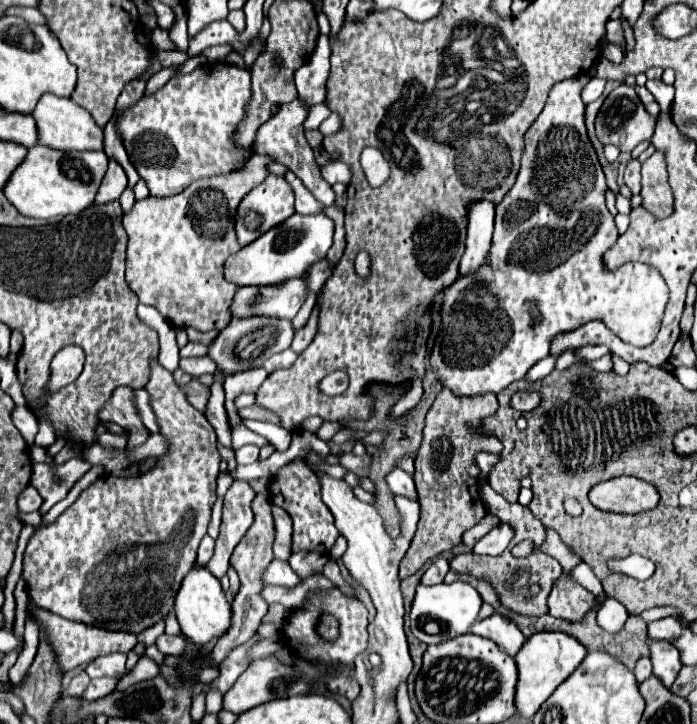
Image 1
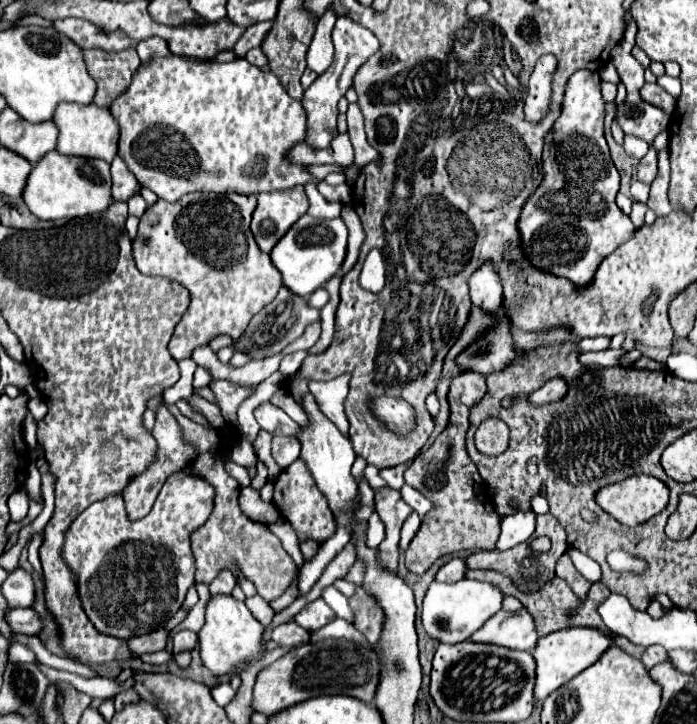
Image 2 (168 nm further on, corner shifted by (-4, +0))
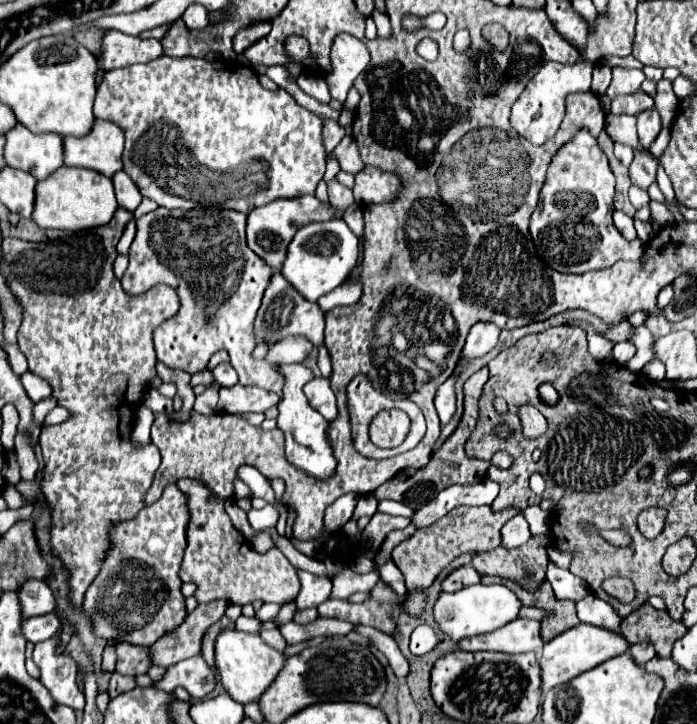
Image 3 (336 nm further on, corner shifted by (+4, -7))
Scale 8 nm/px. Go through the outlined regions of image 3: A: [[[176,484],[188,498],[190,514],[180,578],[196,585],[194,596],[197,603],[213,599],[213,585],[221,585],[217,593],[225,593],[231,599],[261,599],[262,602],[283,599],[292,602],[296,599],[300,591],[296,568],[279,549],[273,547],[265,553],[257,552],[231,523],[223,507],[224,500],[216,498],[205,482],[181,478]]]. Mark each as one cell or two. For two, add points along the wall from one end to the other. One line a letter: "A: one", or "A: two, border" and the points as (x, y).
A: one

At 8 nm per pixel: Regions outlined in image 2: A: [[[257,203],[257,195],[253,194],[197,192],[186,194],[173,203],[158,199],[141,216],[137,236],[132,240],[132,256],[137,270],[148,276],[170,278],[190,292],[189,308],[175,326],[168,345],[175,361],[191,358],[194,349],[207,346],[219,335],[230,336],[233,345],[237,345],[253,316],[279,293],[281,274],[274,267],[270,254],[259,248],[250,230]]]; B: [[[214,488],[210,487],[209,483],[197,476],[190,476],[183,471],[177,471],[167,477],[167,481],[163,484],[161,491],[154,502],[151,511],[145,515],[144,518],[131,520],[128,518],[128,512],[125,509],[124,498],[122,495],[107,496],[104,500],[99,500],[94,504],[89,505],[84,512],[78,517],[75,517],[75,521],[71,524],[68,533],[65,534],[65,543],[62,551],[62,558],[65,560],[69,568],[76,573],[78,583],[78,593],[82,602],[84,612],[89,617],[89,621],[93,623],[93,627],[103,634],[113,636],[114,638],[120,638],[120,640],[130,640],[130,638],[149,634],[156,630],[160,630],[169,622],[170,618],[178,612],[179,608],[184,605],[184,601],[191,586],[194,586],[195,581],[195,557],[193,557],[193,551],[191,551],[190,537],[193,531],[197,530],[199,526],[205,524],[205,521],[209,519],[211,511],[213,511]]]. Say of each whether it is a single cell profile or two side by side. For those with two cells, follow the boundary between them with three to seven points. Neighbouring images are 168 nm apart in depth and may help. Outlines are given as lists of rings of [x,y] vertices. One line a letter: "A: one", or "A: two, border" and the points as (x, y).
A: one
B: one

